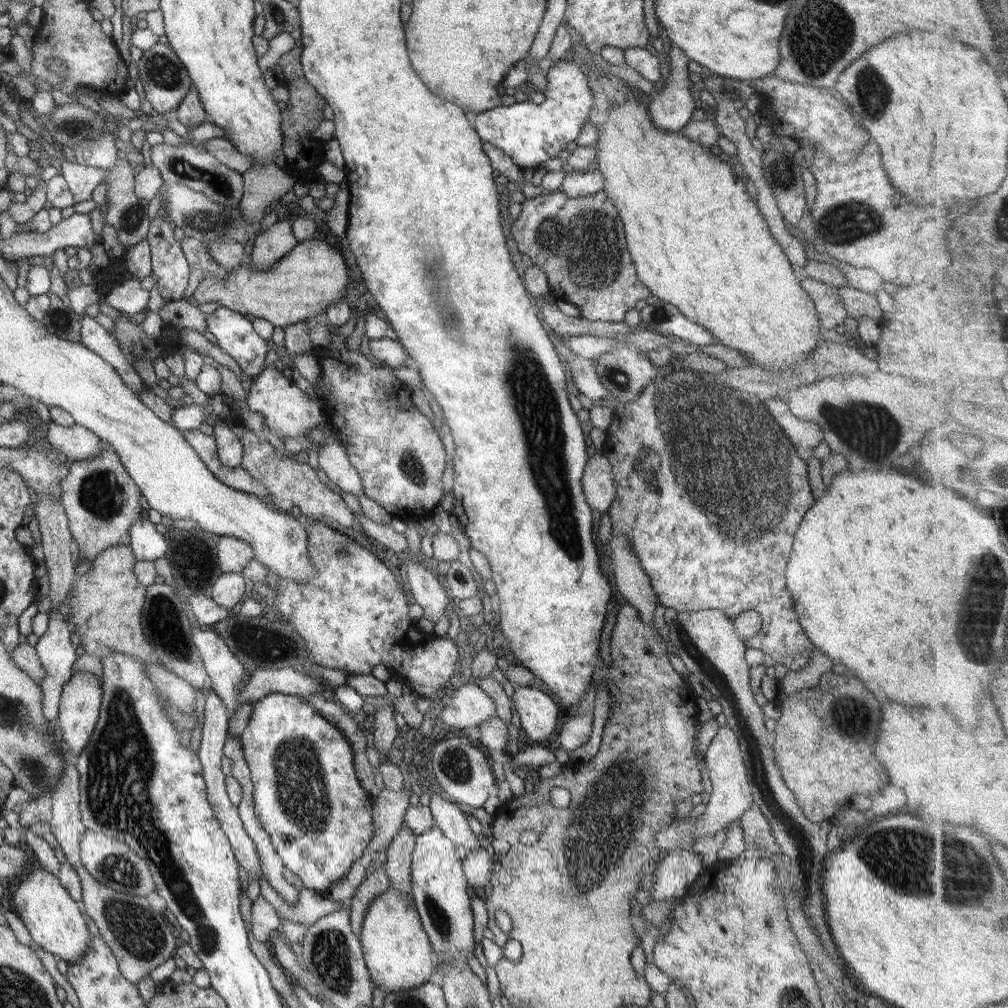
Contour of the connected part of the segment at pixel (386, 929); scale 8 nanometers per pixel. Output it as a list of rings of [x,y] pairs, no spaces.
[[[390,885],[367,907],[358,938],[360,939],[363,960],[369,972],[369,979],[371,979],[373,986],[385,994],[391,993],[391,991],[419,987],[428,982],[429,975],[435,970],[436,956],[425,931],[422,929],[411,895],[396,892]]]

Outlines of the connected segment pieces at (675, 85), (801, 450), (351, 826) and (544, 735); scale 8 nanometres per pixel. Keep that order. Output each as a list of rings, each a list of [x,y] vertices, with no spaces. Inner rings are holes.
[[[673,44],[669,46],[668,58],[669,77],[659,84],[657,95],[652,96],[646,111],[655,128],[662,132],[677,132],[687,124],[695,110],[695,102],[689,93],[688,58]]]
[[[766,399],[760,403],[791,441],[799,458],[807,460],[812,455],[813,449],[819,444],[819,440],[822,439],[823,433],[820,428],[814,422],[799,420],[793,416],[781,399]]]
[[[274,692],[270,695],[263,695],[258,701],[252,704],[251,714],[239,736],[243,749],[243,756],[250,772],[250,782],[252,783],[252,799],[254,813],[260,822],[262,829],[269,835],[271,844],[275,852],[279,855],[282,865],[290,870],[302,886],[314,890],[320,894],[326,894],[329,887],[339,880],[351,868],[351,865],[363,854],[373,836],[372,819],[372,799],[360,788],[354,771],[353,753],[346,738],[340,733],[337,727],[323,718],[313,710],[313,707],[302,697],[286,695]]]
[[[514,686],[511,700],[519,716],[520,728],[533,744],[543,742],[554,734],[560,706],[550,693],[531,686]]]

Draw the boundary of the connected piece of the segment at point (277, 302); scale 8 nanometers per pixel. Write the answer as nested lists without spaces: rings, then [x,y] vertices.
[[[316,236],[311,239],[305,239],[297,243],[277,264],[274,264],[269,270],[250,270],[250,265],[239,266],[229,271],[227,278],[214,278],[214,276],[204,276],[199,286],[194,290],[192,297],[198,304],[205,302],[218,302],[240,315],[251,314],[255,318],[262,318],[270,322],[273,326],[284,328],[289,324],[303,322],[317,314],[325,313],[337,299],[343,299],[345,288],[349,286],[349,270],[343,261],[341,254],[325,241],[319,240]]]

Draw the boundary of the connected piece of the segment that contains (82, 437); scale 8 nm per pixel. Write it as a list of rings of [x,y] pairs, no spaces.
[[[49,421],[47,424],[47,442],[56,452],[61,452],[70,463],[92,459],[100,449],[100,440],[79,424],[61,426]]]

